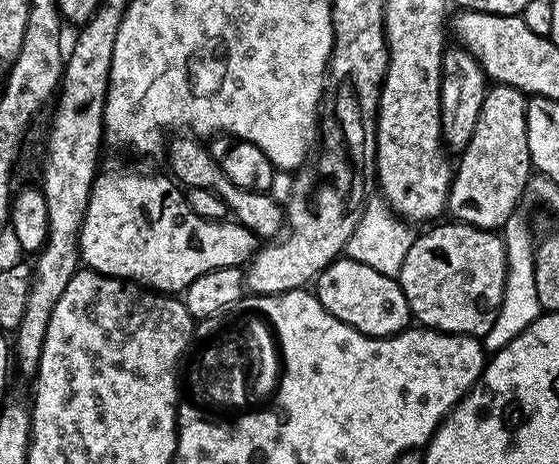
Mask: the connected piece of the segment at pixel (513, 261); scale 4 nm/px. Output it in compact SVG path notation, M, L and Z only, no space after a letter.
M520 217L509 219L502 228L502 238L506 245L508 277L498 321L494 321L494 329L490 329L490 333L482 337L485 352L488 353L501 351L507 343L517 339L542 314L536 288L536 247L534 239L532 243L532 235L528 232L527 225L520 220Z

